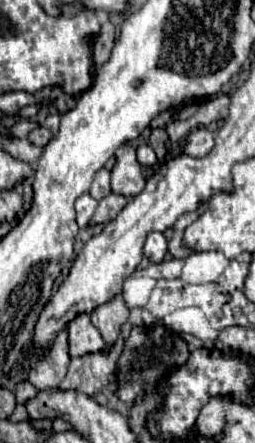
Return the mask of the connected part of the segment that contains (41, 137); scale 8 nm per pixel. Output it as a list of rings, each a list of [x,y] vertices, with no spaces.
[[[38,127],[38,129],[30,131],[28,139],[30,139],[30,143],[34,143],[34,145],[40,145],[40,147],[46,147],[46,145],[48,145],[48,141],[52,139],[52,133],[50,133],[50,131],[46,129],[46,127]]]

